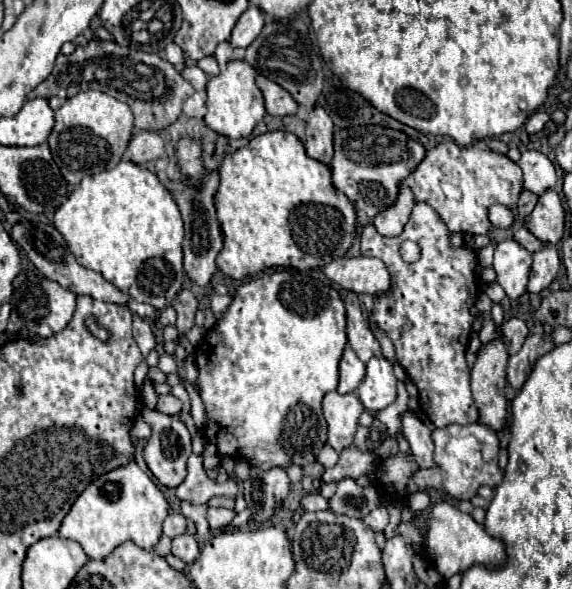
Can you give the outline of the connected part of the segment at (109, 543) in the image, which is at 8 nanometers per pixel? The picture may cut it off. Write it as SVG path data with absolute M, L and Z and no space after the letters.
M129 461L125 467L97 477L83 489L65 515L59 537L77 541L89 559L103 559L125 541L133 541L141 549L151 551L161 537L161 523L167 517L167 511L169 503L153 479L143 473L135 461Z

